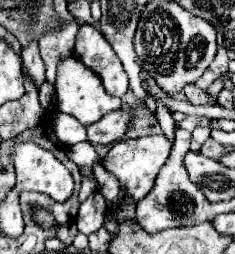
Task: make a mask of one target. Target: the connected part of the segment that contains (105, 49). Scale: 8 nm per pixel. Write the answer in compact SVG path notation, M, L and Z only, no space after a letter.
M90 24L80 26L72 56L100 76L104 90L110 96L122 98L128 92L128 76L116 52L94 26Z

